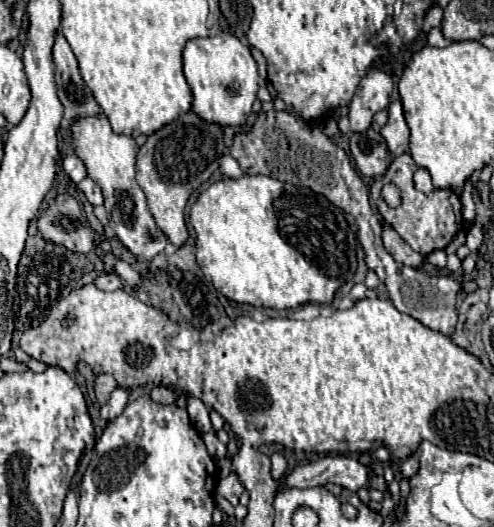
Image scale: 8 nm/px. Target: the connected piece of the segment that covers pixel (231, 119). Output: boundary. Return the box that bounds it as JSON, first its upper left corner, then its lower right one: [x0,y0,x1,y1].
[184,32,258,126]

